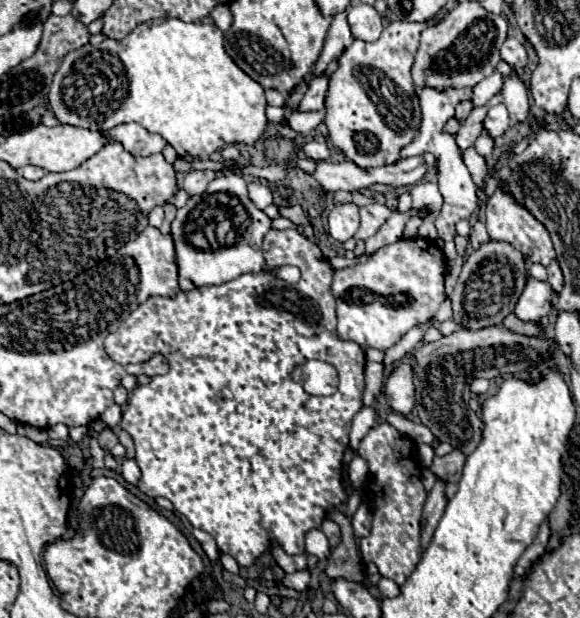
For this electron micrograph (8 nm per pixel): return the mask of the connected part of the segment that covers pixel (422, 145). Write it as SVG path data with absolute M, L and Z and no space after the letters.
M422 87L420 91L420 107L422 107L422 125L420 125L420 137L416 137L416 141L412 141L412 145L404 147L404 153L400 153L400 157L412 157L412 155L422 155L422 153L432 153L438 161L438 185L440 185L440 193L444 197L444 207L440 217L436 219L436 229L440 239L444 239L446 243L454 241L456 237L456 229L454 225L460 219L468 219L476 207L478 207L478 197L476 197L476 185L460 157L458 145L454 135L444 133L444 125L454 117L456 105L462 101L472 101L472 87L446 87L446 89L434 89L434 87Z

